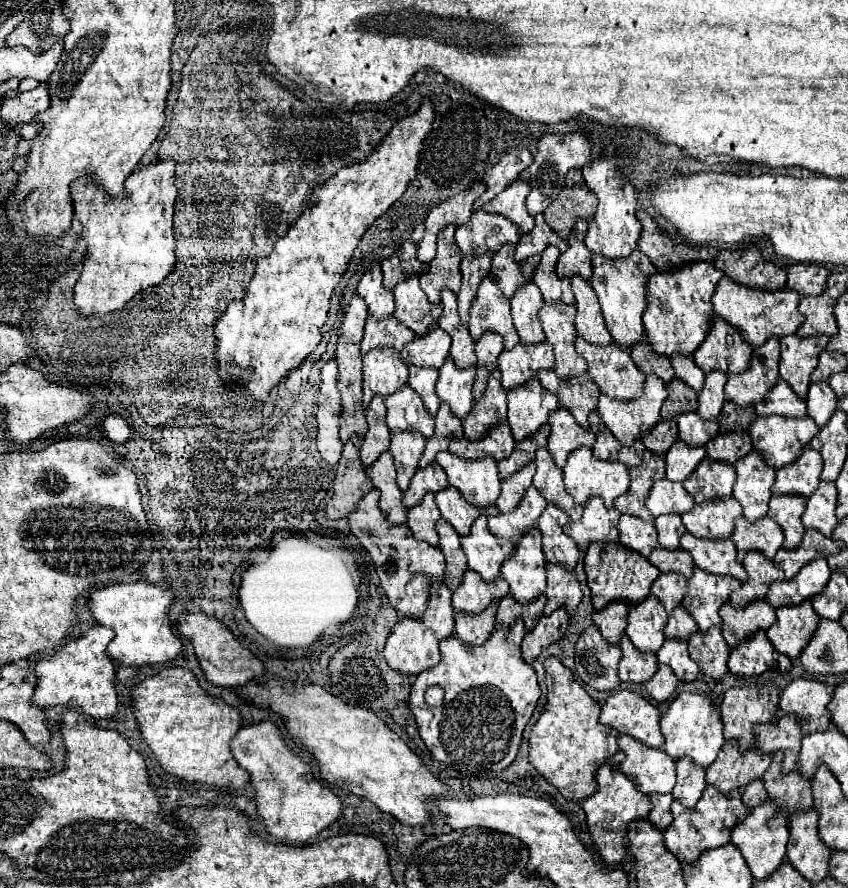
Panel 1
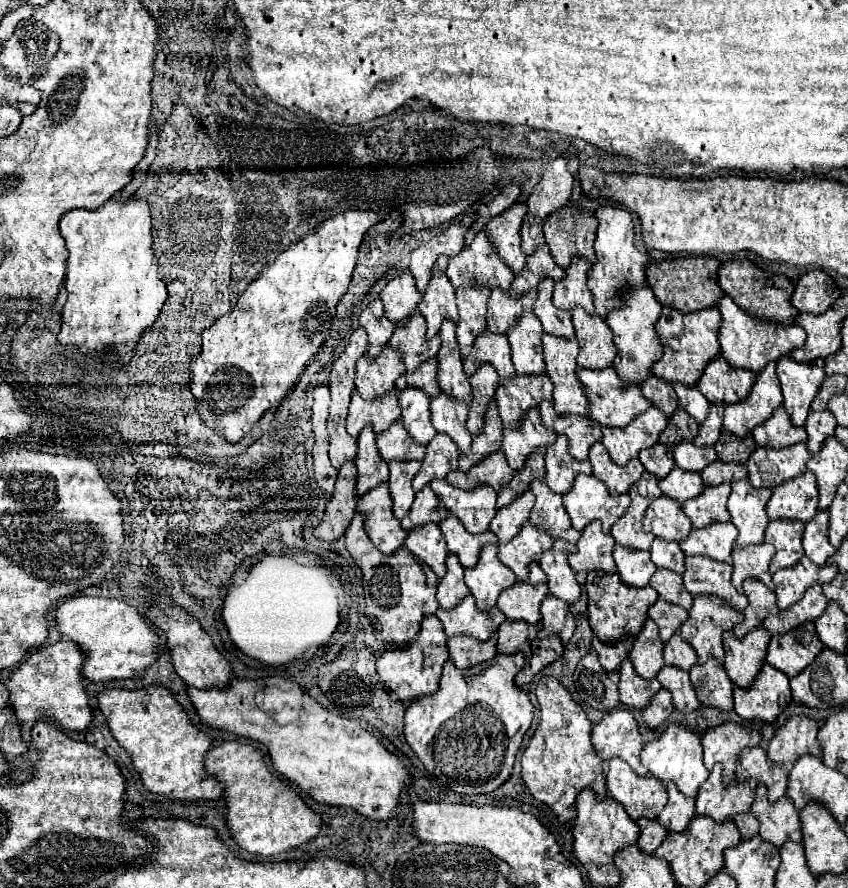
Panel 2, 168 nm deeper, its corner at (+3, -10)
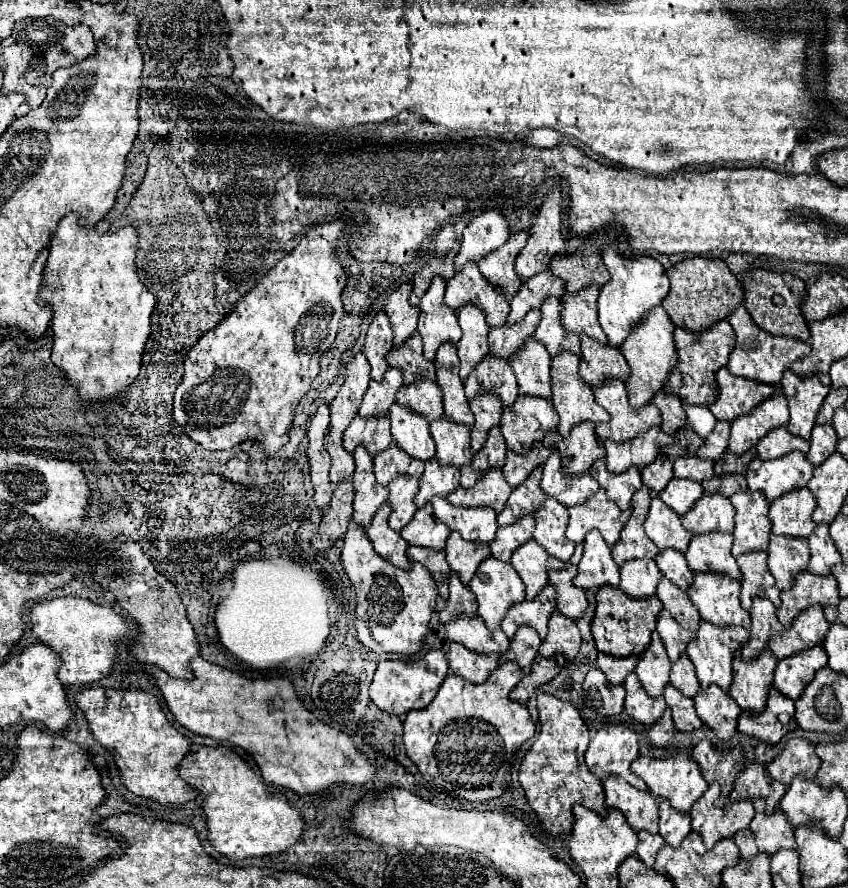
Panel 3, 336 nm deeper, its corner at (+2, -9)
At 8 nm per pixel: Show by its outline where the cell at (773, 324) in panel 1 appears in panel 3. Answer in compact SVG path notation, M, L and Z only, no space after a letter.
M739 307L737 311L733 311L733 315L727 321L731 323L735 337L737 337L737 345L729 357L727 369L737 377L753 379L753 381L767 383L767 385L777 385L793 361L811 353L811 347L803 341L797 341L791 337L775 337L775 335L759 329L745 307Z

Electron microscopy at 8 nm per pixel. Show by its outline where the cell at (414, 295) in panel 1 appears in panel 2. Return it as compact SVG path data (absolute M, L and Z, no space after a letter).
M414 312L404 324L394 328L390 344L402 352L406 372L412 372L412 368L418 368L418 364L430 358L426 340L426 320L420 316L420 312Z

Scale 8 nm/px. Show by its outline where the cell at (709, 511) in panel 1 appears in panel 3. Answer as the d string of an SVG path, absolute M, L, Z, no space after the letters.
M705 533L695 535L689 543L685 559L693 573L719 573L741 581L741 571L731 555L733 535Z

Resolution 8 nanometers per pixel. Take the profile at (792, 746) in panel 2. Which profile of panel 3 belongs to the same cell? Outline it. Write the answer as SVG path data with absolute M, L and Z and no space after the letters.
M789 739L785 751L767 765L767 773L771 781L779 781L783 785L789 785L797 775L805 779L815 779L819 771L819 757L815 755L815 747L807 743L805 739Z

